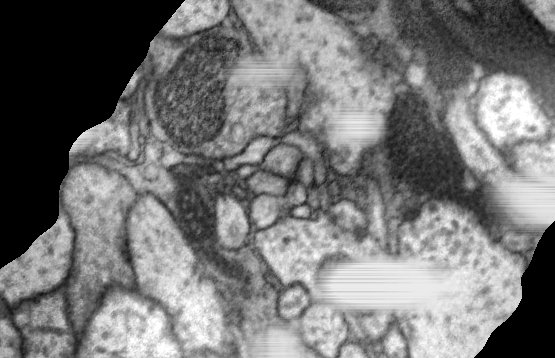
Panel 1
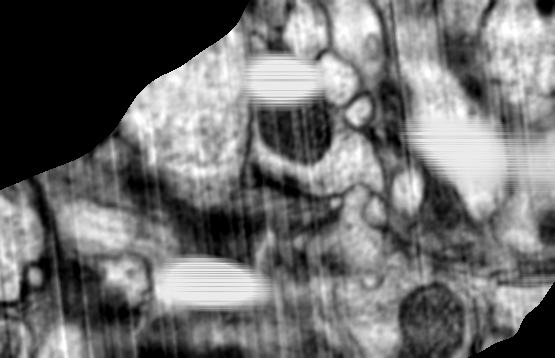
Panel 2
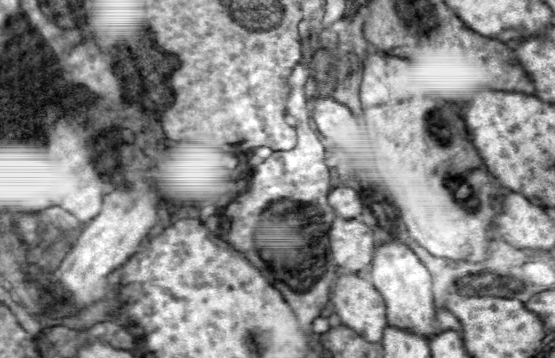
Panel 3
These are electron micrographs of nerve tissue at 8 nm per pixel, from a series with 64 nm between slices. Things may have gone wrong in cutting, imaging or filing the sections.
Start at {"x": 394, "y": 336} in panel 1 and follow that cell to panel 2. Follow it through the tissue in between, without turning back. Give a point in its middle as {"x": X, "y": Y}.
{"x": 259, "y": 46}

